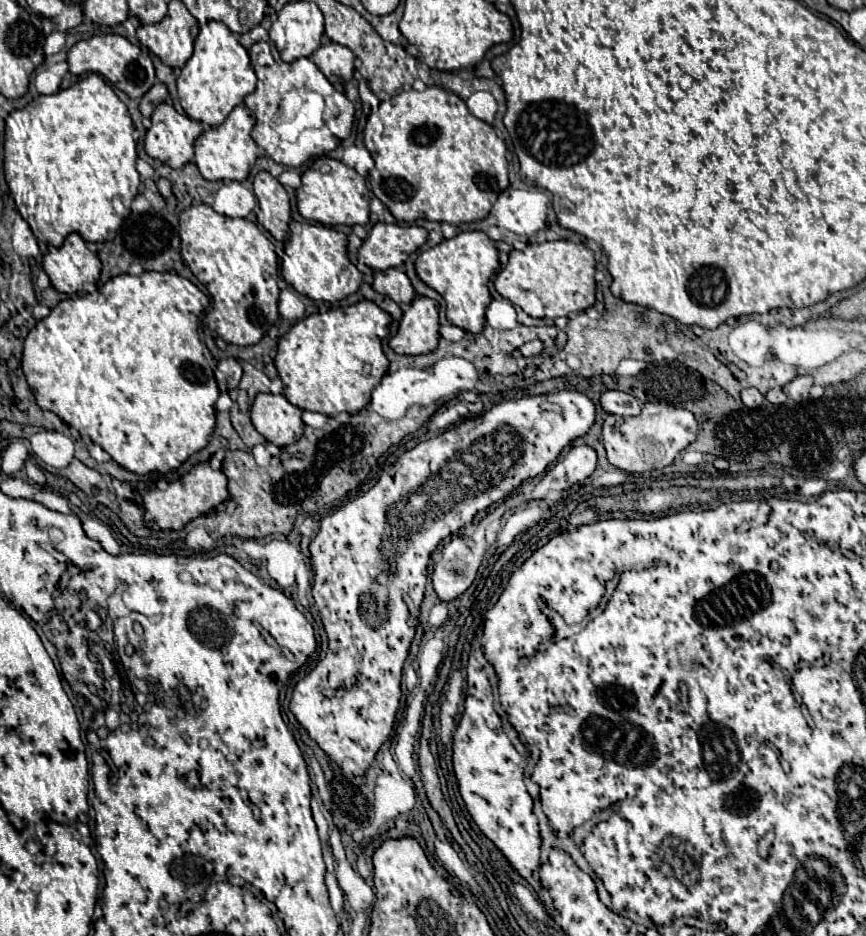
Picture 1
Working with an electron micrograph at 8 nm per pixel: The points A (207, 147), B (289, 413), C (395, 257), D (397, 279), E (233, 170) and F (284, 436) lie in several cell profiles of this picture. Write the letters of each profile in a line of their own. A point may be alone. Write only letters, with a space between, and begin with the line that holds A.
A E
B F
C
D

